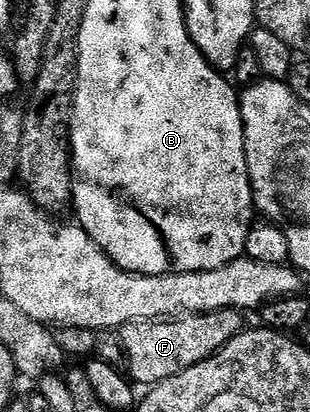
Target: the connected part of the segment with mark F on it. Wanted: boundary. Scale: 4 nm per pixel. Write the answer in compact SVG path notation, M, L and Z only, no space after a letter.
M234 309L231 311L212 311L206 315L186 315L179 319L168 321L146 321L143 323L127 323L120 328L119 338L121 348L125 350L127 371L134 384L156 385L183 373L183 369L191 369L199 361L211 357L227 341L231 341L243 329L242 312Z

